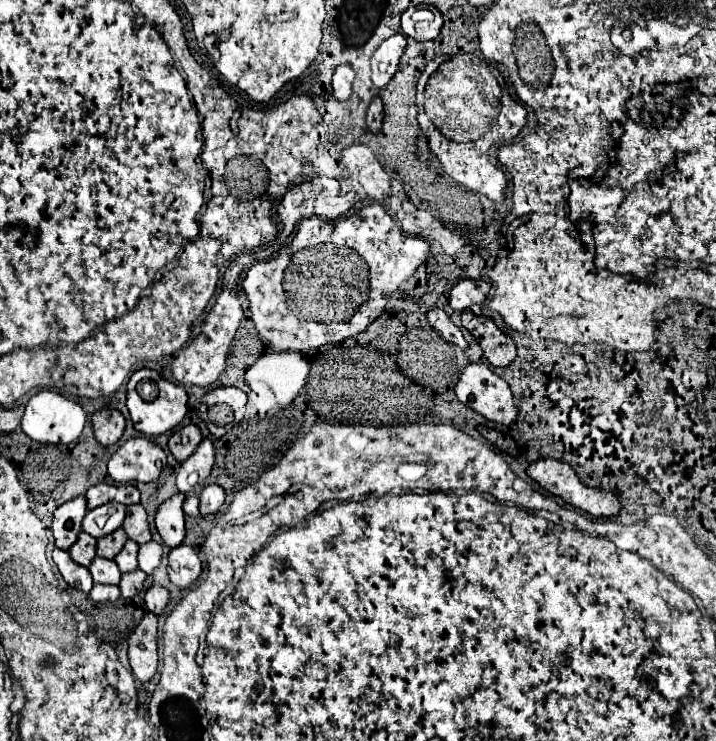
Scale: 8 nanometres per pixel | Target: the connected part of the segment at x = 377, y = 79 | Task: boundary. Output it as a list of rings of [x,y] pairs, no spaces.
[[[392,35],[390,39],[382,41],[382,45],[372,55],[372,83],[376,87],[384,87],[398,69],[400,57],[406,47],[404,35]]]

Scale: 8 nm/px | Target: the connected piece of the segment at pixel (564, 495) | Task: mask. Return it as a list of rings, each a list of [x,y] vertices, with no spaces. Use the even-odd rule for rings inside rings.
[[[538,459],[528,465],[526,473],[548,493],[582,509],[594,517],[612,517],[620,511],[618,497],[610,491],[586,487],[570,465],[558,459]]]

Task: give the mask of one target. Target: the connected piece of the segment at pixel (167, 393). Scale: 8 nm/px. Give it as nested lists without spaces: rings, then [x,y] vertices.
[[[148,367],[138,369],[130,377],[128,387],[126,387],[126,407],[130,411],[130,419],[134,423],[134,429],[148,435],[148,437],[172,431],[184,419],[184,415],[188,411],[186,403],[188,403],[188,395],[180,385],[166,381],[158,371],[148,369]]]

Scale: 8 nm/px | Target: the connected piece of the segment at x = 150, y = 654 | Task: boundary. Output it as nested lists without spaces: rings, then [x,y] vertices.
[[[146,613],[128,639],[130,667],[132,667],[132,673],[142,683],[150,681],[158,667],[156,637],[158,637],[158,617],[154,613]]]

